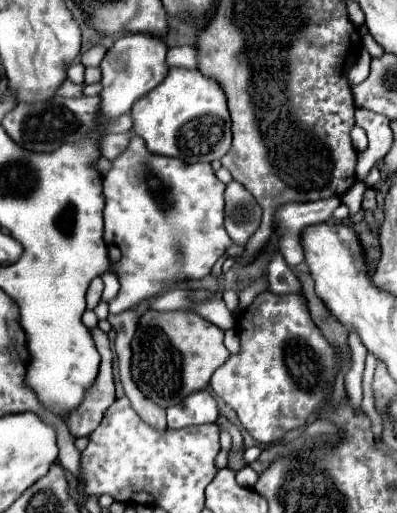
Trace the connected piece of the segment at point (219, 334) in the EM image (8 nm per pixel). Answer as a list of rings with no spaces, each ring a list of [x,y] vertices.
[[[145,311],[139,317],[133,337],[133,379],[139,389],[157,405],[171,407],[193,391],[207,387],[215,369],[231,355],[223,345],[223,329],[209,323],[195,311]]]

